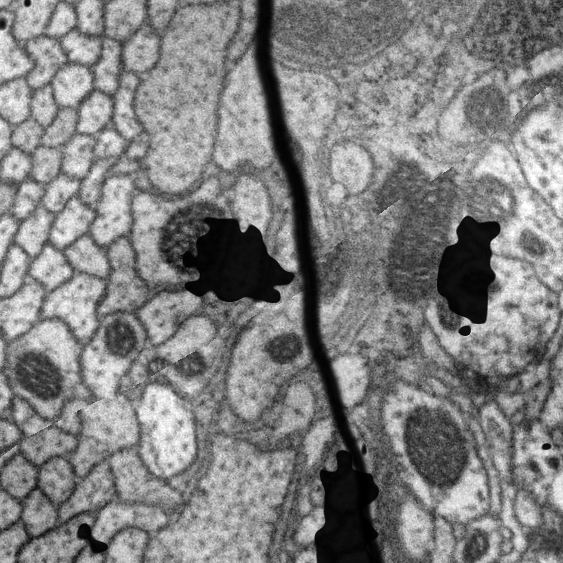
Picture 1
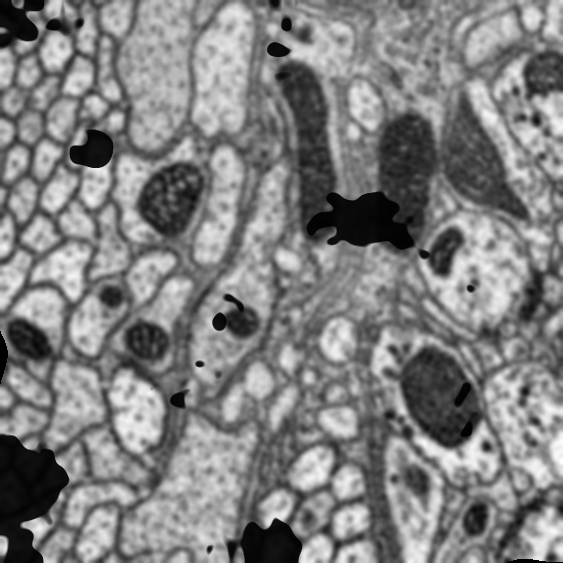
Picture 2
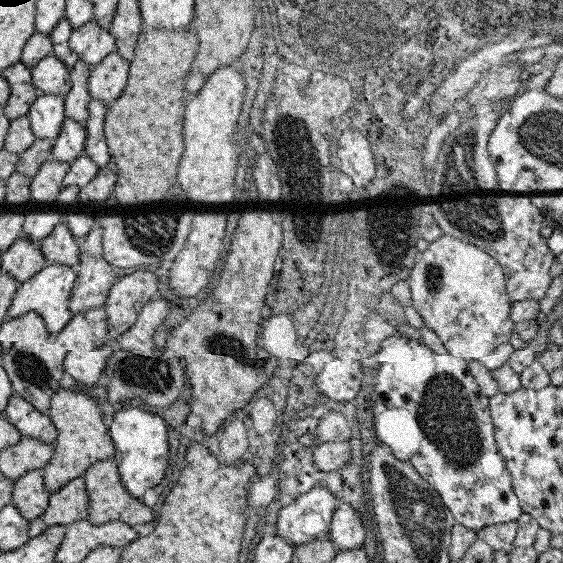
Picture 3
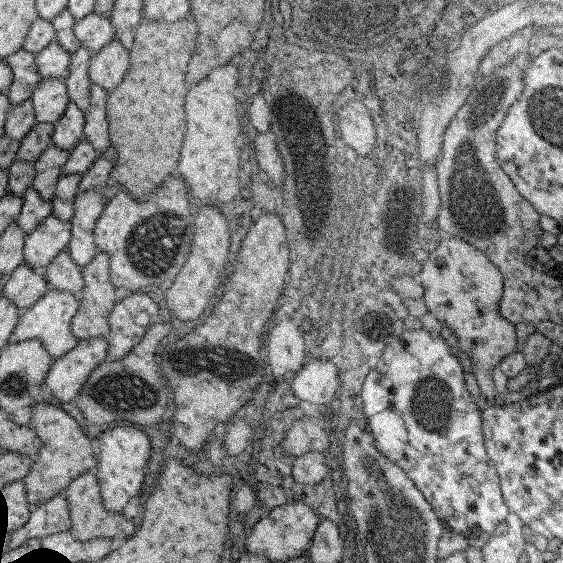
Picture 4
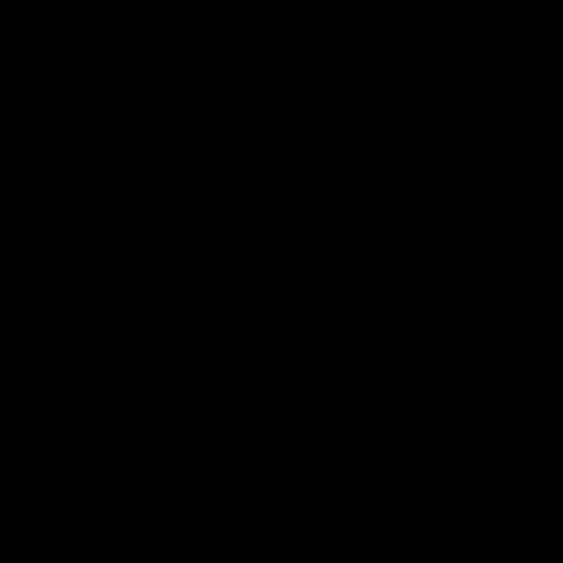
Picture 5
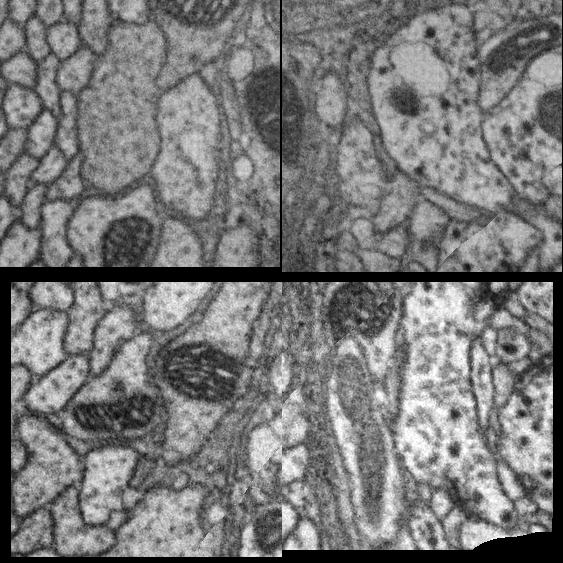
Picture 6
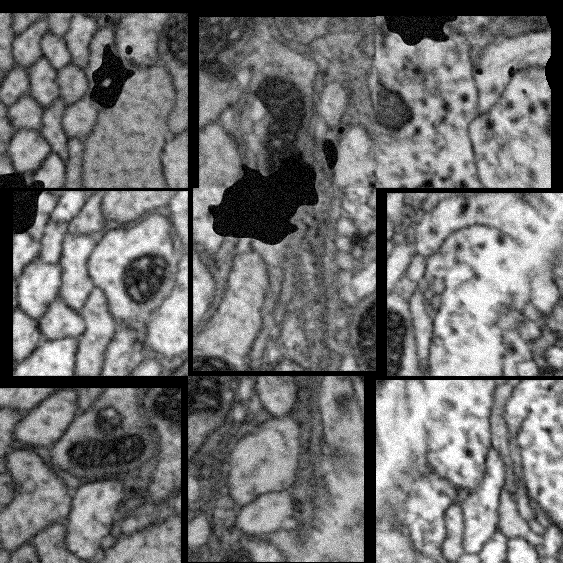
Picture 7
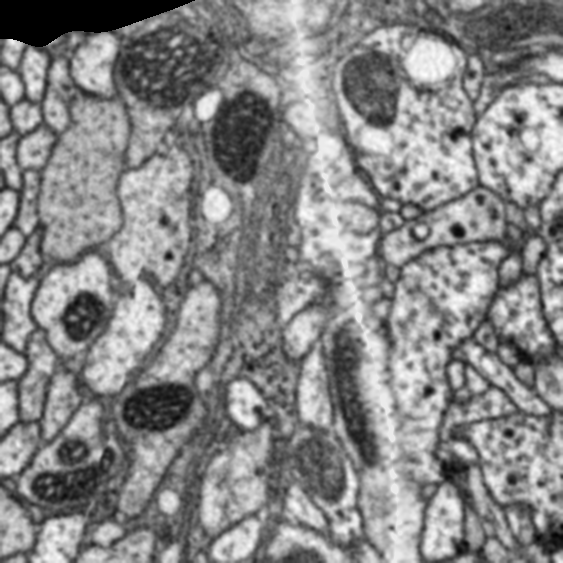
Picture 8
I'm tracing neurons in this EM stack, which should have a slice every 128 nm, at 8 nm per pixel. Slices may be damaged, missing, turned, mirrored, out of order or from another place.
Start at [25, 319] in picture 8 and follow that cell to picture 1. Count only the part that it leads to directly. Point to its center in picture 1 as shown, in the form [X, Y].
[113, 221]

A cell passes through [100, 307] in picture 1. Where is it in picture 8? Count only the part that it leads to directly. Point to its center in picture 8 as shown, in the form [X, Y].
[32, 389]

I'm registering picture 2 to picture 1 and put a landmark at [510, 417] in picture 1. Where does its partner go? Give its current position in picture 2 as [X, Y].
[511, 375]

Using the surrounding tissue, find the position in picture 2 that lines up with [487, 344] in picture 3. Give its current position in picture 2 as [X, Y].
[495, 313]

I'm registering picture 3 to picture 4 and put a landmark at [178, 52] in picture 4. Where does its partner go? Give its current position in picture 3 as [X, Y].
[168, 70]

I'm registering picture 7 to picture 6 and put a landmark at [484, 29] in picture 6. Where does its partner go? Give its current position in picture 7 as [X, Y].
[467, 42]

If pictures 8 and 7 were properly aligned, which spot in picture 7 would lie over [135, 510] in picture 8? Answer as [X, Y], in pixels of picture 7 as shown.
[156, 504]

